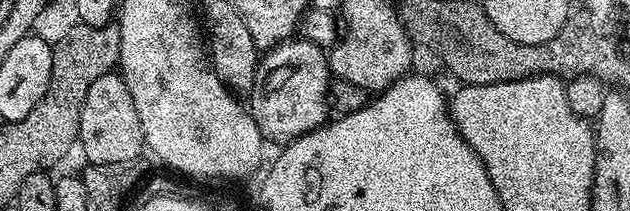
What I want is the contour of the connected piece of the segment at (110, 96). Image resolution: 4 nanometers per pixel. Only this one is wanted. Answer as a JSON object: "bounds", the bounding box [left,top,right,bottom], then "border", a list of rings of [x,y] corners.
{"bounds":[77,72,144,167],"border":[[[117,72],[100,75],[88,95],[84,95],[84,107],[80,111],[80,131],[77,144],[82,145],[82,153],[91,165],[121,167],[137,161],[144,153],[144,131],[140,127],[140,115],[136,113],[136,103],[132,101],[132,91],[128,91],[126,81]]]}

